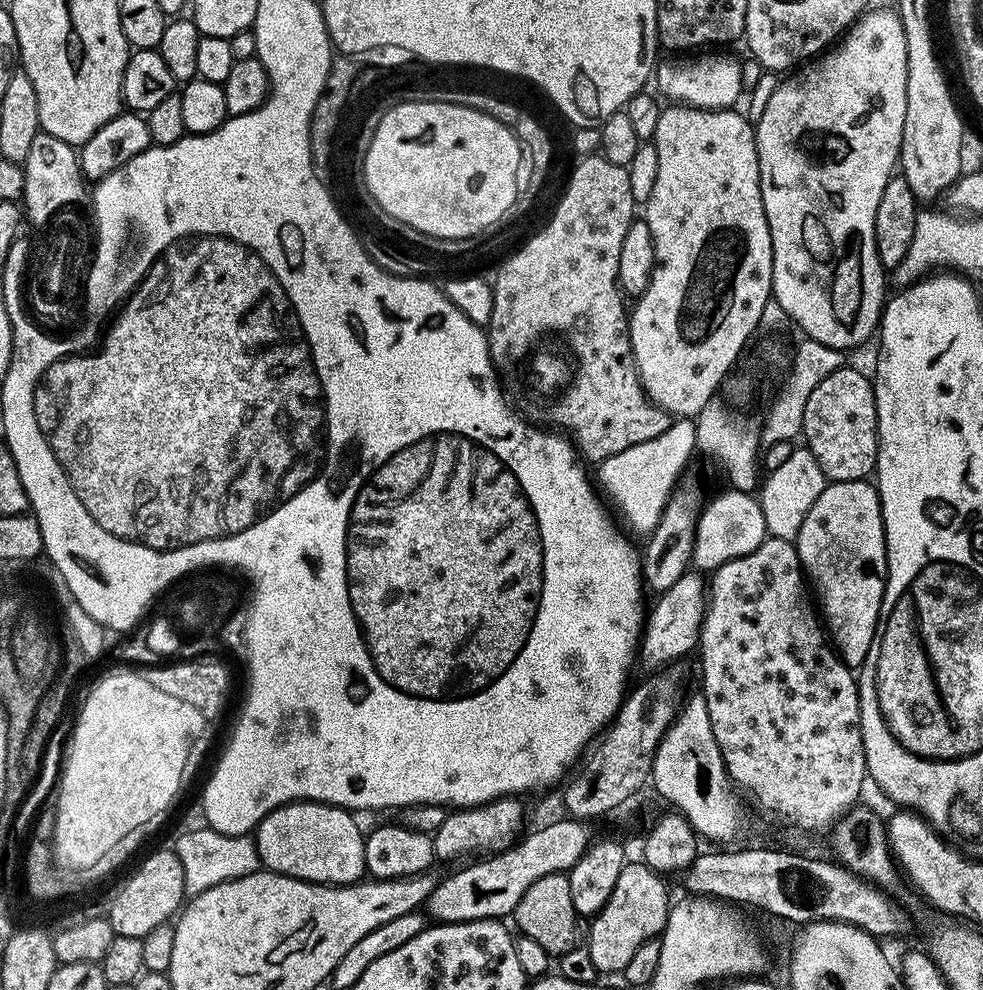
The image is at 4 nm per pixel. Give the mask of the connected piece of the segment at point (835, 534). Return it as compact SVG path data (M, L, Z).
M863 480L846 483L833 481L825 485L822 494L815 499L803 519L794 543L799 552L801 567L815 593L822 598L822 616L833 645L847 666L854 670L863 667L875 645L888 570L884 519L881 516L880 495L875 485Z

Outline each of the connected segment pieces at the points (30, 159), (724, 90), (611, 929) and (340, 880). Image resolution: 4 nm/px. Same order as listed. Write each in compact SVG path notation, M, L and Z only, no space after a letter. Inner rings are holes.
M41 132L34 138L30 146L30 154L22 161L24 169L24 195L22 197L22 212L32 224L44 226L48 219L59 208L72 204L80 196L80 191L86 185L85 177L80 170L80 158L73 145L62 142L62 138L54 138L54 134Z
M712 50L707 54L693 55L691 58L676 58L673 59L676 60L673 64L661 59L654 68L657 88L655 91L661 97L669 96L672 99L669 101L680 106L731 109L735 105L732 103L739 98L740 91L744 88L744 72L734 57L723 56L720 52L723 51ZM692 58L693 60L688 60Z
M643 862L625 863L622 874L618 874L618 883L614 885L614 894L610 902L602 906L598 915L591 917L586 947L590 962L594 962L597 973L623 973L626 962L634 958L642 942L659 937L666 926L670 899L665 877Z
M315 800L275 808L254 830L260 863L267 871L277 872L279 876L293 876L295 880L309 880L311 884L343 886L357 883L366 876L366 836L363 831L360 833L355 818L347 808L317 804Z

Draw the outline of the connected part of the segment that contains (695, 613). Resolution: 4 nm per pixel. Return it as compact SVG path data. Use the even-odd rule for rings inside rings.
M686 570L674 586L655 597L656 606L647 613L644 631L638 649L639 667L660 670L679 661L688 651L697 647L700 627L704 625L706 607L706 580L699 571Z

